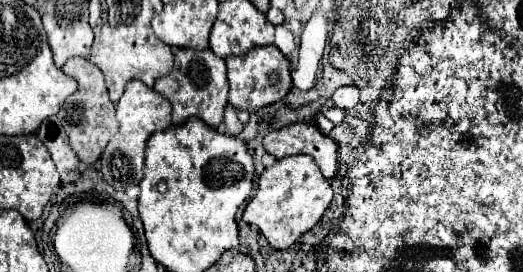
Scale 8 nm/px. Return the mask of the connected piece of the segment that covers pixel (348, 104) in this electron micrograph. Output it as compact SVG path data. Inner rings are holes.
M342 86L332 94L334 106L344 108L344 110L354 108L358 104L358 98L360 98L360 90L356 86Z

